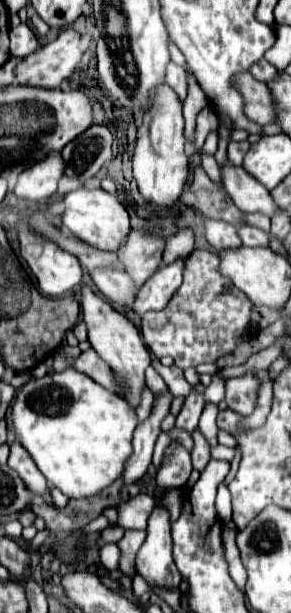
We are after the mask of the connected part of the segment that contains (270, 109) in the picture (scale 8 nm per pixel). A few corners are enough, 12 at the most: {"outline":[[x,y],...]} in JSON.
{"outline":[[237,74],[245,116],[259,126],[273,122],[275,106],[265,82]]}

